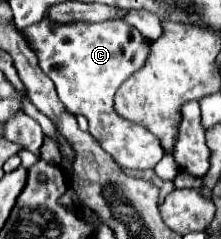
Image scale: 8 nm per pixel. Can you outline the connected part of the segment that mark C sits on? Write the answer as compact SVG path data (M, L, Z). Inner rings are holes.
M44 18L40 24L24 28L28 42L32 42L40 68L50 76L56 84L56 92L60 102L72 114L82 114L90 122L90 134L98 140L98 144L116 160L124 170L148 170L158 164L164 150L158 138L146 130L144 126L122 118L114 110L114 94L120 84L132 76L146 60L148 46L144 44L144 36L122 20L110 22L74 22L74 24L58 24L58 28L50 30L50 20Z

